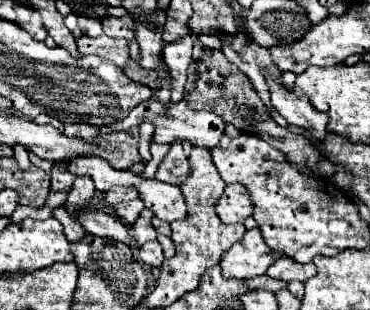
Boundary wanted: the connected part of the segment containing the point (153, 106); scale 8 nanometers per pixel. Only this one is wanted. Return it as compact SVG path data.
M147 100L143 104L139 104L137 108L133 108L129 112L127 118L119 120L119 122L113 122L113 124L105 124L105 126L97 126L99 128L99 134L111 134L111 132L119 132L119 130L129 130L133 126L141 126L143 122L151 122L155 126L155 132L153 132L153 142L161 142L161 144L171 144L173 140L191 140L193 146L205 146L205 148L213 148L223 130L225 130L225 122L221 120L221 116L213 114L213 112L197 112L197 110L189 110L185 106L185 102L179 102L179 104L171 104L171 106L165 106L157 100Z

